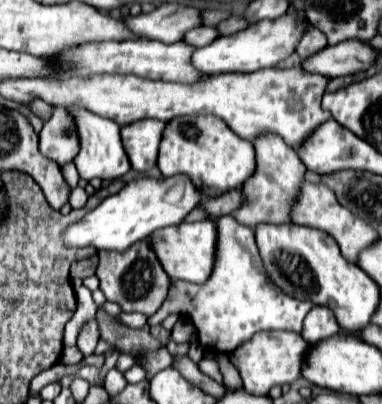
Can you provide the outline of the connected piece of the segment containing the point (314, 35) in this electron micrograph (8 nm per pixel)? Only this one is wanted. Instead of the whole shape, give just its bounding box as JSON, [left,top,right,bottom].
[296,24,326,58]

